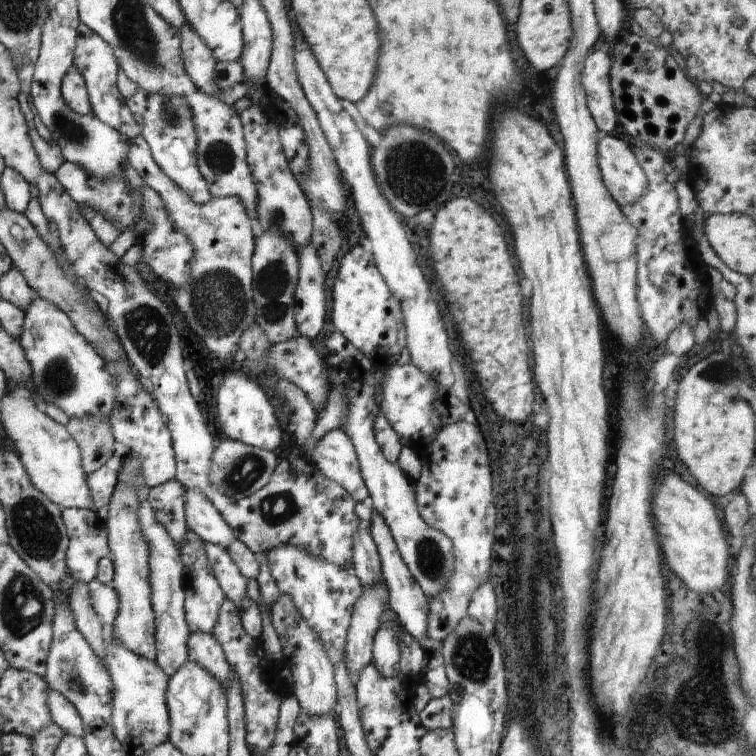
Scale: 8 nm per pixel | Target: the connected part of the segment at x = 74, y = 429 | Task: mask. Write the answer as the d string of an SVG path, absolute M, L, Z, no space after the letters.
M92 416L70 418L65 428L78 444L82 468L87 476L111 460L117 445L108 420L104 422L104 420L98 420Z

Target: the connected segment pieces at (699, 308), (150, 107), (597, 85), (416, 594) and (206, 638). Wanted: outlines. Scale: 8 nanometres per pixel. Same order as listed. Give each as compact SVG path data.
M650 147L633 148L633 152L648 178L648 190L636 204L622 207L621 212L638 234L636 296L641 318L654 340L664 343L676 326L683 323L696 326L699 319L707 317L713 303L713 286L708 276L709 266L703 263L698 244L680 212L674 184L666 180L664 154Z
M142 88L136 90L136 94L125 100L125 104L134 115L134 119L141 126L141 136L146 140L150 148L152 159L156 165L174 182L178 184L192 202L206 204L213 197L208 190L208 182L200 174L198 168L198 134L194 116L190 110L190 104L182 96L170 96L170 94L157 94L146 92Z
M600 51L588 54L582 70L588 111L601 134L610 134L618 126L612 99L611 70L610 55Z
M375 511L372 514L372 520L370 522L370 533L372 534L372 538L374 538L376 548L378 548L378 555L382 562L382 577L386 586L388 586L388 594L390 594L388 606L396 614L400 628L420 643L420 640L428 632L429 599L423 594L422 588L412 577L408 566L402 560L402 556L396 547L394 538L384 518Z
M190 632L188 643L189 660L208 670L222 686L226 687L232 670L220 642L206 632Z

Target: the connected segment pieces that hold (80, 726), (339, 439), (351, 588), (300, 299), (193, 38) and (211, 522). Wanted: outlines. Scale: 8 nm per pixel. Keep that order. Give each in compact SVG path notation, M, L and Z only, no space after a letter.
M50 689L48 708L50 708L53 723L60 726L64 734L84 738L84 734L86 734L84 722L82 722L78 710L62 694Z
M343 429L324 436L312 450L310 460L325 478L340 484L354 498L354 502L362 502L370 496L362 477L356 448Z
M276 546L267 552L268 568L274 582L282 594L290 594L296 610L306 620L306 624L318 634L324 644L324 650L330 658L332 665L342 660L345 654L347 631L351 622L353 607L362 595L362 584L358 576L342 567L324 560L312 558L300 546Z
M312 242L299 249L298 260L294 319L298 333L313 341L326 322L326 270Z
M186 22L179 30L182 61L188 77L198 90L208 96L222 100L222 92L214 82L214 69L217 61L204 40Z
M188 488L184 492L186 498L185 520L189 530L192 530L204 543L226 547L236 540L232 528L220 516L214 504L200 490Z

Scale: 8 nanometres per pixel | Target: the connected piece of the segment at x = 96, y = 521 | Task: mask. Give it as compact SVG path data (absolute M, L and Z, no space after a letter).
M66 509L62 519L67 531L69 546L66 552L66 567L69 576L74 580L89 584L97 579L98 562L110 556L107 527L104 519L92 510Z

